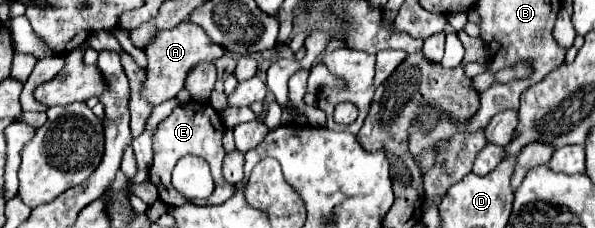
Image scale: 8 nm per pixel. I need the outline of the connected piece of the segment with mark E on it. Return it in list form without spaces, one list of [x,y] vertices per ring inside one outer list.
[[[187,102],[185,106],[179,106],[175,108],[155,130],[153,134],[153,166],[149,170],[149,180],[157,186],[157,192],[159,192],[159,198],[161,202],[165,202],[167,206],[183,206],[187,202],[185,196],[177,194],[177,190],[173,188],[171,184],[171,172],[173,172],[173,166],[179,158],[183,158],[185,154],[193,154],[193,156],[201,156],[209,162],[211,166],[211,172],[213,172],[213,178],[215,178],[215,192],[211,194],[211,198],[207,200],[193,200],[195,204],[221,204],[225,202],[227,198],[231,198],[235,194],[235,186],[229,184],[223,174],[221,174],[221,162],[223,162],[223,156],[225,156],[225,150],[223,150],[223,144],[221,144],[221,138],[223,138],[223,132],[225,132],[225,126],[221,124],[219,120],[221,116],[217,114],[217,110],[213,110],[209,104],[205,102]]]

